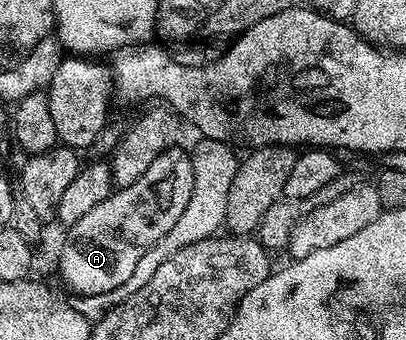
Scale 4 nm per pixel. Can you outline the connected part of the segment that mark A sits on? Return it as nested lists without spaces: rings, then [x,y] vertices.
[[[181,146],[168,148],[151,166],[147,166],[147,174],[143,178],[131,182],[131,186],[126,188],[118,187],[108,196],[102,204],[87,210],[79,222],[68,225],[65,236],[65,245],[61,248],[61,280],[70,288],[77,292],[78,297],[98,296],[104,292],[115,290],[131,278],[131,273],[135,271],[135,266],[171,226],[179,219],[179,214],[183,214],[187,201],[191,199],[191,186],[195,186],[195,174],[193,173],[193,157],[188,151],[184,152]]]

